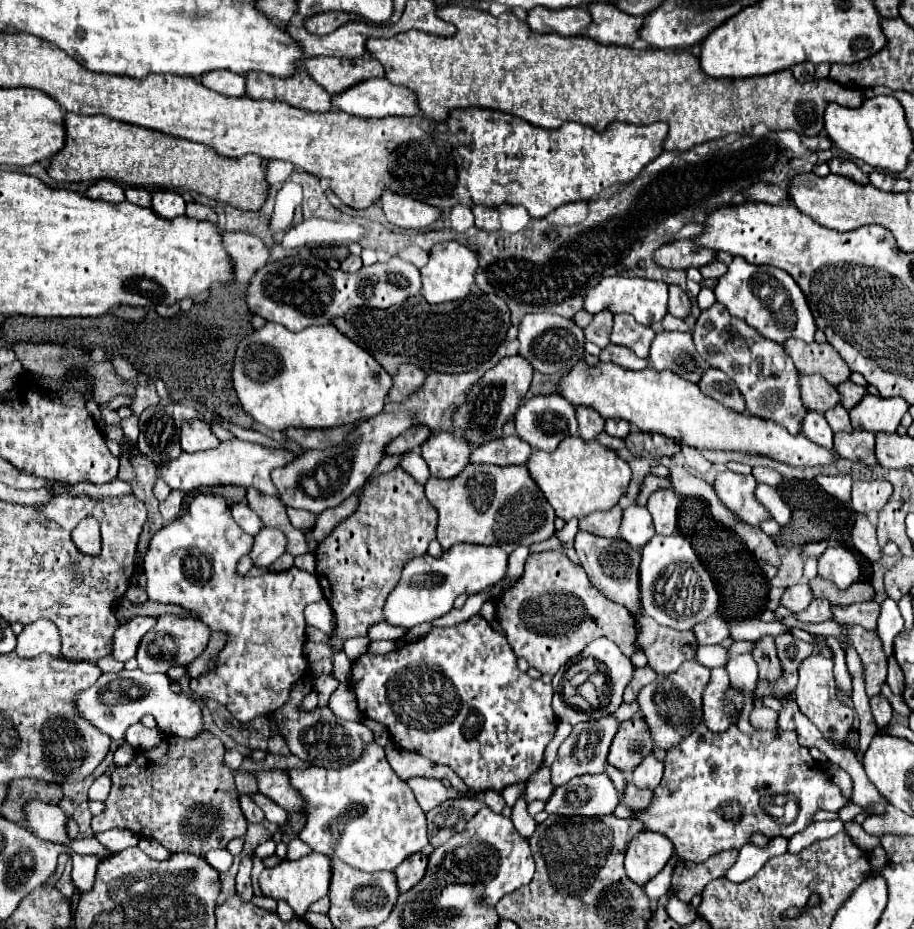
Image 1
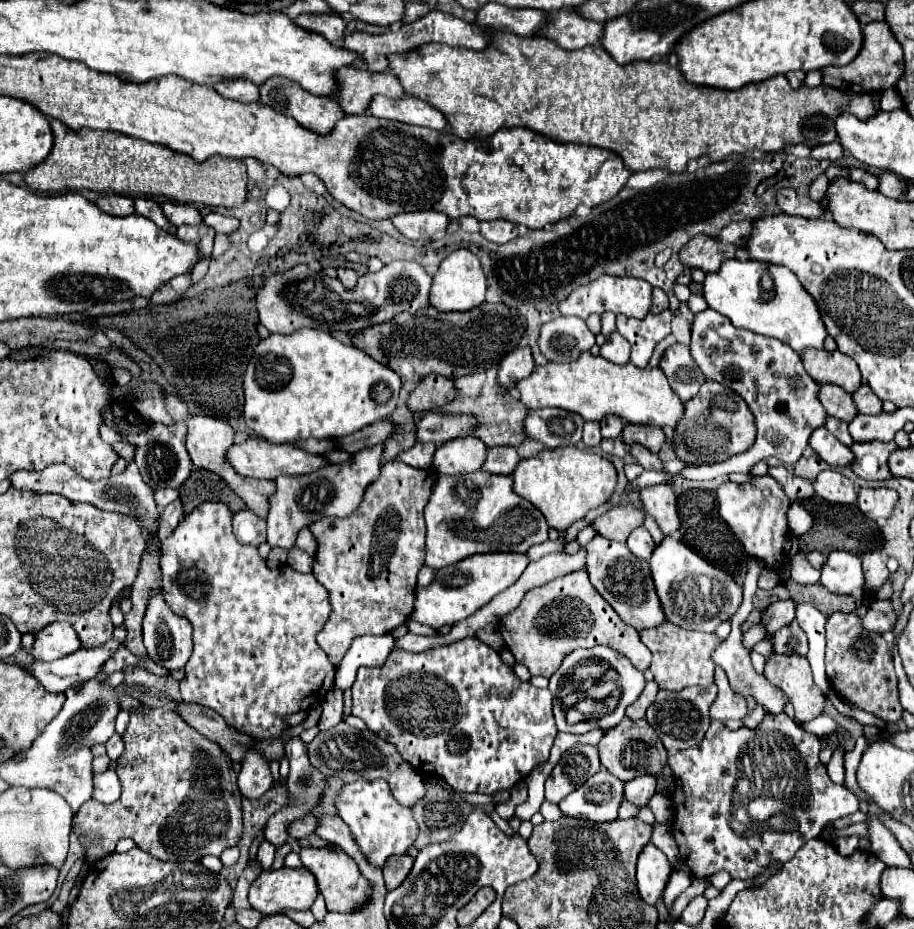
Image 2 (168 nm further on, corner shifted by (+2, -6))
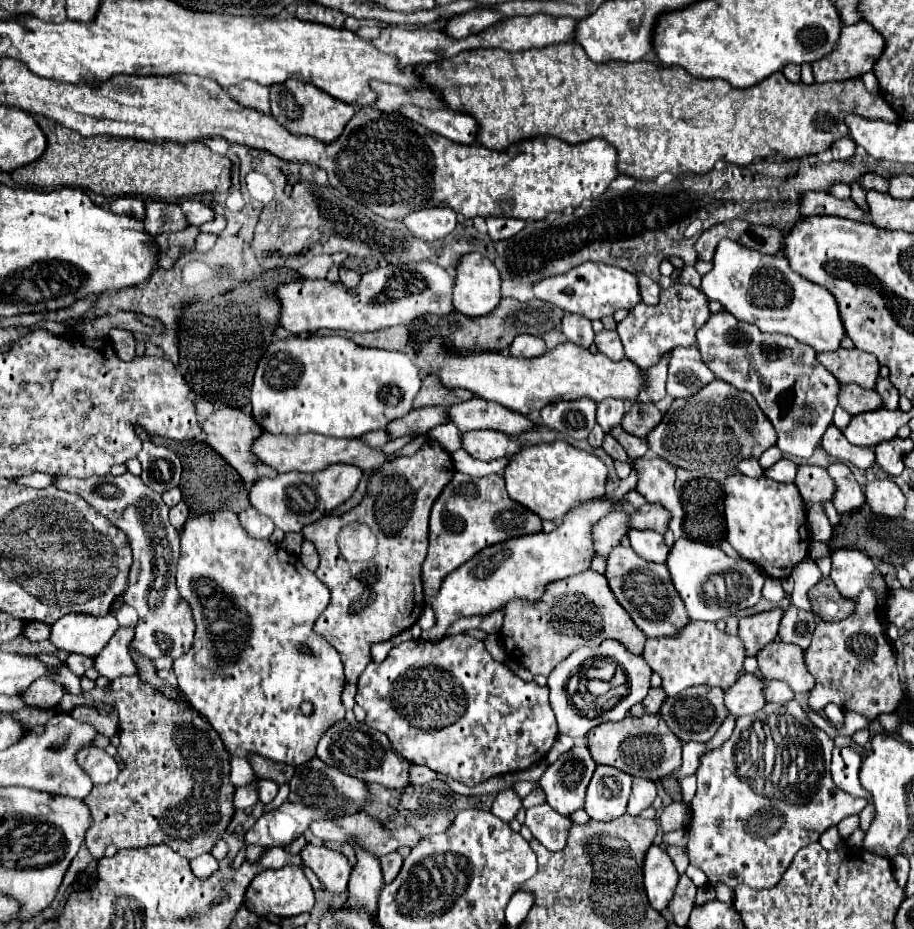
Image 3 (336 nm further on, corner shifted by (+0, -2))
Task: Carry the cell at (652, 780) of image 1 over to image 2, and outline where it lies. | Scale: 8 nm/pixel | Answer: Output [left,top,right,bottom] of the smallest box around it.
[624,773,656,807]

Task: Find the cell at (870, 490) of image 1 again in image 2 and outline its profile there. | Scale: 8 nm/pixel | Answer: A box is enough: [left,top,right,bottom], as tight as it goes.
[858,487,898,519]

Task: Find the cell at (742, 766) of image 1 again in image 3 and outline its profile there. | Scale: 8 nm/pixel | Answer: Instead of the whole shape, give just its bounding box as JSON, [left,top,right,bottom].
[688,701,868,889]

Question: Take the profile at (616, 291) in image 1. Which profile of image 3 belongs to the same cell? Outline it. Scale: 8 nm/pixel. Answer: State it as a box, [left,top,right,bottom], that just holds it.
[532,261,642,321]

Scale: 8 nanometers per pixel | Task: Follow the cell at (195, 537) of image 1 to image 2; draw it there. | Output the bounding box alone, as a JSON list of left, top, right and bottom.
[160,503,334,739]

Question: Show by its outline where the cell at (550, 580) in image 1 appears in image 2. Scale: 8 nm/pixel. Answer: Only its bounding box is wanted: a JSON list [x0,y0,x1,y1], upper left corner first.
[498,569,652,677]

